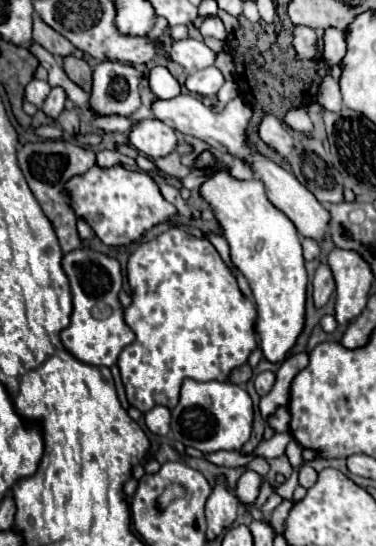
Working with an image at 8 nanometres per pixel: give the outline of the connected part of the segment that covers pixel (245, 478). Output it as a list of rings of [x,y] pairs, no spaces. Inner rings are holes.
[[[247,470],[239,478],[239,482],[235,486],[235,494],[237,494],[239,502],[241,504],[247,504],[249,506],[249,512],[255,510],[253,504],[255,504],[255,498],[259,494],[259,486],[261,486],[261,476],[257,472],[253,472],[253,470]]]

